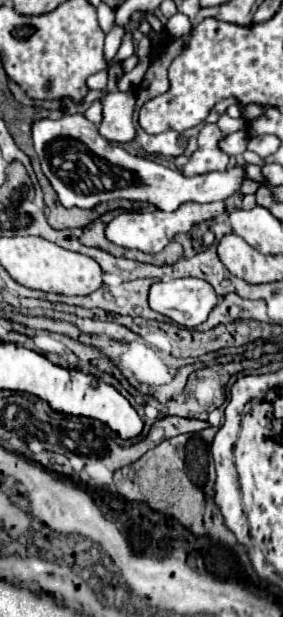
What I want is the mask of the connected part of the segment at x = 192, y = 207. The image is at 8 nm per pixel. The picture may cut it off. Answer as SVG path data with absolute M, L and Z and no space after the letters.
M223 201L206 203L182 203L182 207L178 207L176 211L172 213L166 213L166 211L152 211L152 213L136 213L136 211L130 211L130 213L122 213L118 217L114 217L104 233L106 233L106 239L120 245L120 247L126 247L126 249L138 249L138 251L144 251L144 253L158 253L162 251L172 239L174 235L178 233L188 233L194 225L200 225L204 221L212 221L216 219L218 215L222 215L226 209L226 203Z

